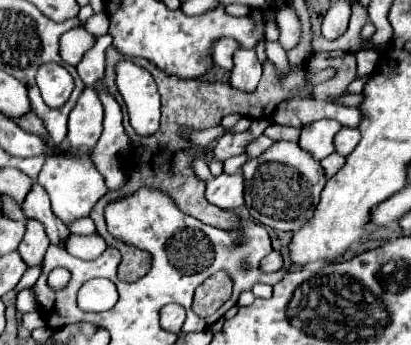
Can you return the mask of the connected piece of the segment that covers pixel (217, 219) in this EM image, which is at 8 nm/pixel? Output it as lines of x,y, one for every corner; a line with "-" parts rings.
134,59
140,67
144,67
146,71
152,73
156,85
158,85
158,91
160,91
160,97
162,97
162,123
160,123
160,129
158,133
154,133
152,137
140,137
136,135
136,131
130,127
128,123
128,115
124,111
124,129
126,129
126,135
130,137
132,145
134,147
144,147
142,153
130,153
128,155
128,171
134,173
136,177
134,183
124,183
124,187
120,187
118,191
108,191
92,209
90,217
92,221
96,223
96,229
98,233
104,237
106,245
108,247
116,247
120,253
122,253
122,263
118,267
118,277
122,281
136,281
140,277
144,277
152,265
152,257
150,253
146,251
140,251
136,247
128,247
128,245
118,245
118,239
114,239
108,231
106,231
106,221
104,221
104,205
108,201
114,201
116,195
126,195
126,193
132,193
140,187
158,187
158,189
164,189
168,195
172,195
172,199
176,201
176,205
200,219
202,223
206,225
212,225
212,227
218,227
218,229
224,229
224,231
240,231
240,225
242,225
242,217
236,213
236,211
224,211
220,207
214,207
212,203
206,201
204,197
204,181
200,181
192,169
192,163
200,157
206,155
206,147
196,147
194,143
190,143
188,139
182,137
182,127
188,127
188,129
194,129
194,131
200,131
200,129
208,129
208,127
216,127
220,125
222,117
224,115
230,115
230,113
238,113
238,115
244,115
244,117
268,117
270,113
274,113
276,105
280,101
286,101
286,99
292,99
292,97
308,97
308,87
306,87
306,81
304,81
304,75
306,71
304,69
290,69
290,73
280,79
274,65
268,61
264,65
264,75
260,79
260,85
256,89
256,93
240,93
238,89
232,89
232,85
228,83
204,83
204,81
180,81
176,77
168,77
166,73
160,73
150,61
146,59

